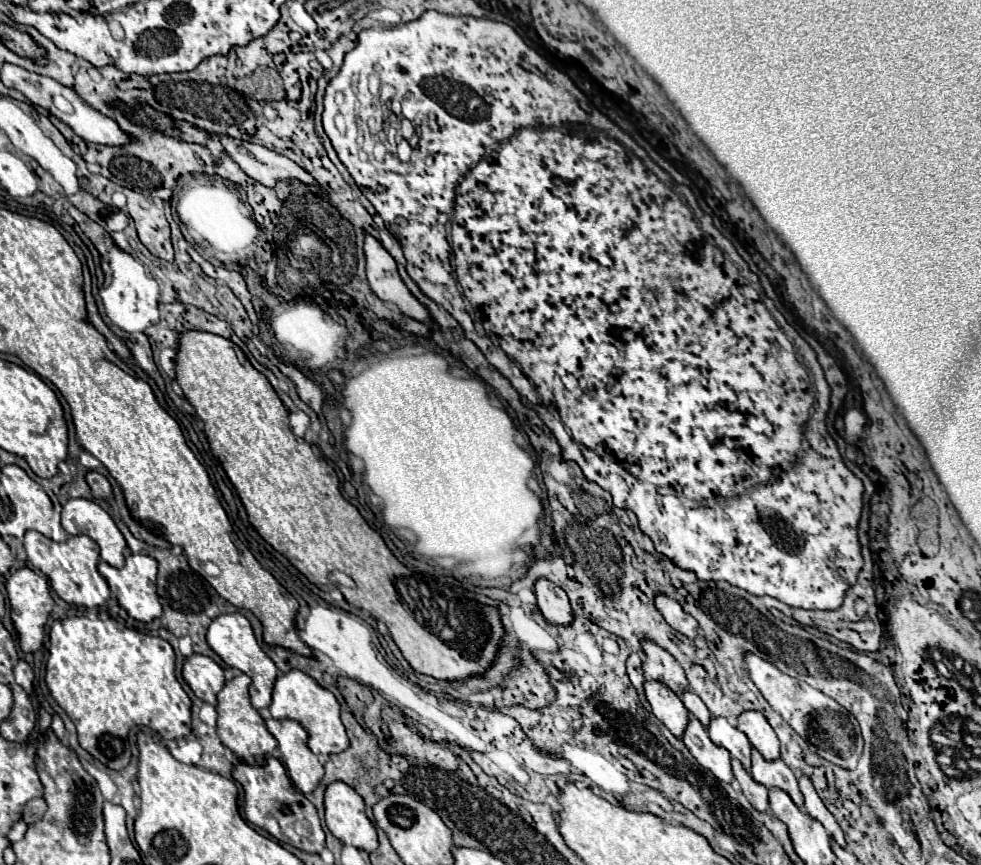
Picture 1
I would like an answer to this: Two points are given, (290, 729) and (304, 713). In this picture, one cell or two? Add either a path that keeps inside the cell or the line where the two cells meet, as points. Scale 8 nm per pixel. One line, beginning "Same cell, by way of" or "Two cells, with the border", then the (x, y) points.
Two cells, with the border (272, 717), (300, 722), (309, 734), (308, 748), (317, 755)

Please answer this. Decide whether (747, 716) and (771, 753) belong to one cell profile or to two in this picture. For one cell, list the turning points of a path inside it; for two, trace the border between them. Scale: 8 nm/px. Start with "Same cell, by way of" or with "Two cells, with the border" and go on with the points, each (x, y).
Same cell, by way of (762, 734)

